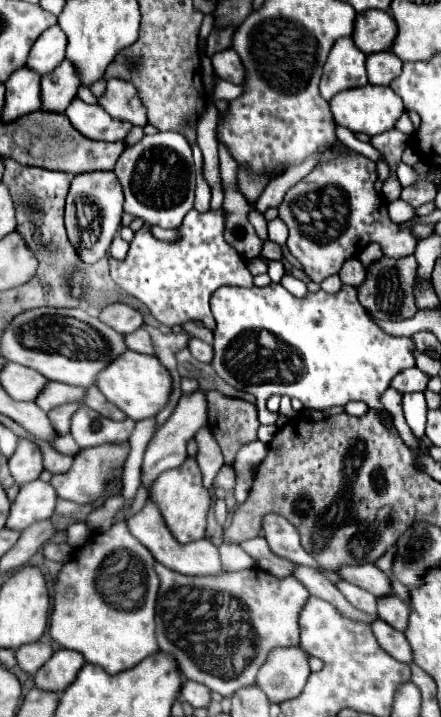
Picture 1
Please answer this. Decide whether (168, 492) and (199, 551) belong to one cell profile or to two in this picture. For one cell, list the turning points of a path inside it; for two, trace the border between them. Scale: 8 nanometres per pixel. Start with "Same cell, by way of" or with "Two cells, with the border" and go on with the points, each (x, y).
Two cells, with the border (150, 498), (153, 499), (153, 503), (157, 503), (166, 526), (178, 542), (187, 545), (193, 541), (205, 538)

